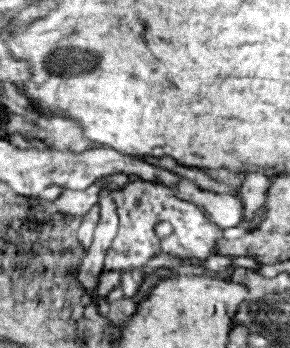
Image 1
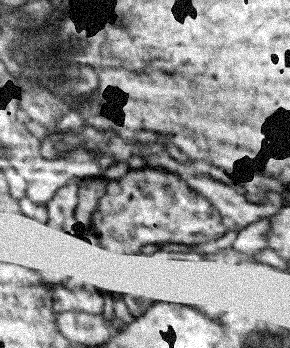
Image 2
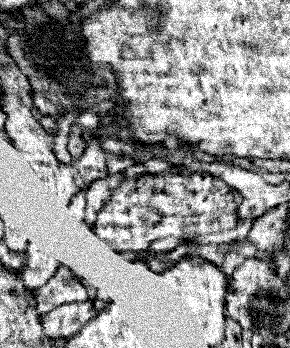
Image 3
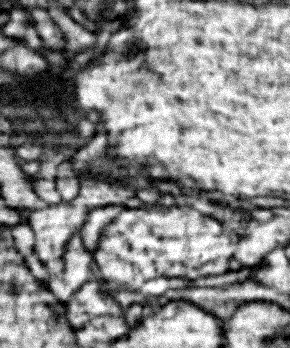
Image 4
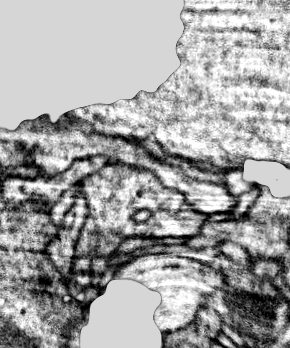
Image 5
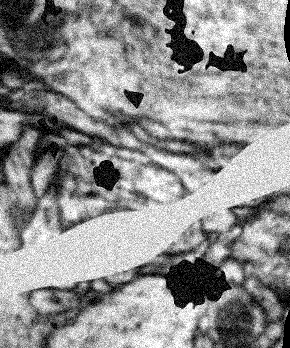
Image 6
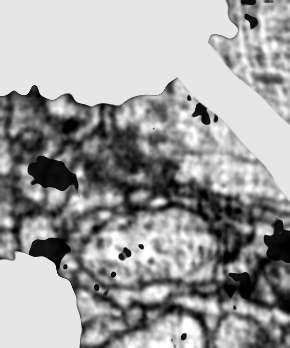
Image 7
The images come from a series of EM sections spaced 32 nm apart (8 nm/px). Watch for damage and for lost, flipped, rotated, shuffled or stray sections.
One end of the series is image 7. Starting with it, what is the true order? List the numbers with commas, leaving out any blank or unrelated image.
7, 4, 3, 2, 6, 5, 1

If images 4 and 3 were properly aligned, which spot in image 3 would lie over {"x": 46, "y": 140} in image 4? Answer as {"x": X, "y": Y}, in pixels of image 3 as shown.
{"x": 61, "y": 93}

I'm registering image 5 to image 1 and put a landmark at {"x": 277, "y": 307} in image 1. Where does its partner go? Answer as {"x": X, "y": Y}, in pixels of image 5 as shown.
{"x": 258, "y": 313}

